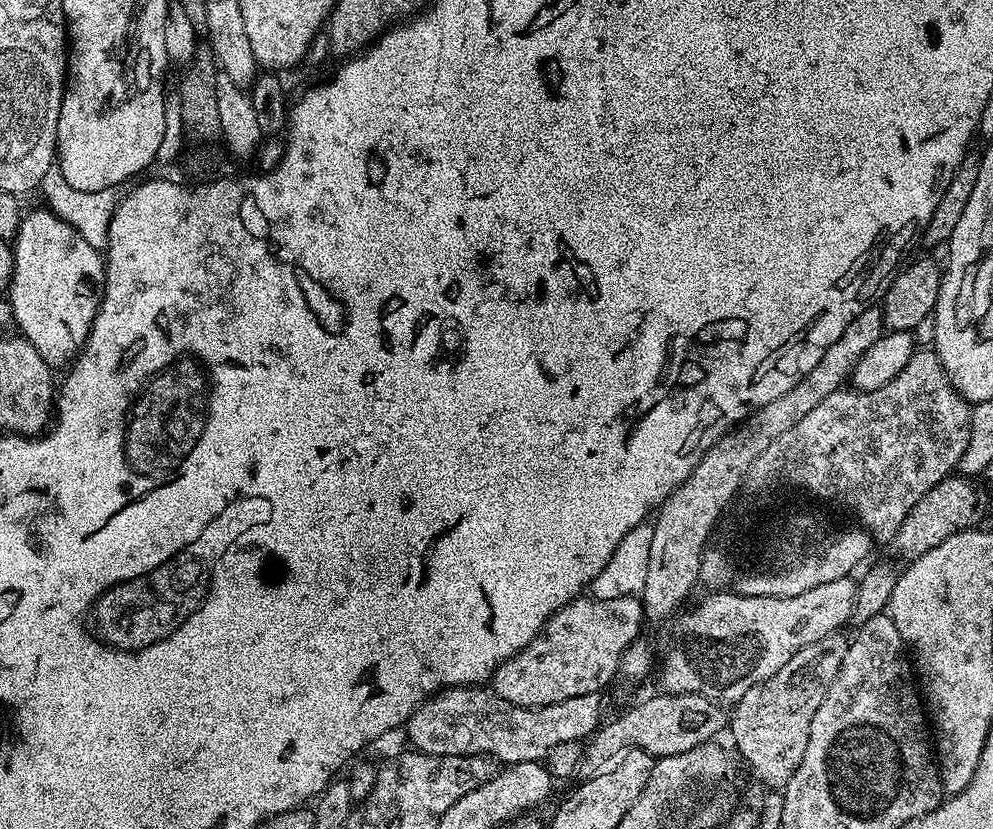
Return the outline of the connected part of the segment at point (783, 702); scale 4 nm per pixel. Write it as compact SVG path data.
M833 634L818 638L818 642L810 646L802 646L774 678L766 678L766 682L746 690L731 709L730 732L732 728L735 751L765 784L765 789L782 790L790 778L794 778L794 770L798 770L802 754L806 754L806 742L810 742L810 722L814 722L814 714L818 714L826 690L830 690L842 666L842 658L846 658L848 642L847 635Z

